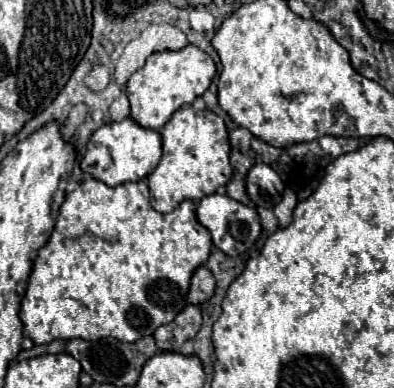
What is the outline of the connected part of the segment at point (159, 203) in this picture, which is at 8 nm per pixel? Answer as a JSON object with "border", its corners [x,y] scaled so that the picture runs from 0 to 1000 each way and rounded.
{"border":[[[464,273],[434,299],[404,345],[414,361],[414,397],[398,433],[373,454],[383,531],[398,546],[434,546],[464,515],[510,515],[515,505],[551,495],[551,485],[571,479],[591,454],[576,330],[551,294],[530,284],[495,289],[480,273]]]}

